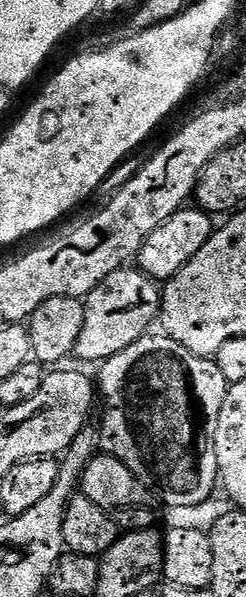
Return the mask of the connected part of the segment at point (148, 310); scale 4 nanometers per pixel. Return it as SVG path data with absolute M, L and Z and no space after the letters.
M121 267L116 269L98 287L94 287L84 301L84 322L82 323L82 335L78 335L75 356L84 361L97 361L103 363L109 361L114 355L126 351L139 337L145 336L152 324L157 324L162 313L162 289L157 282L136 267Z

